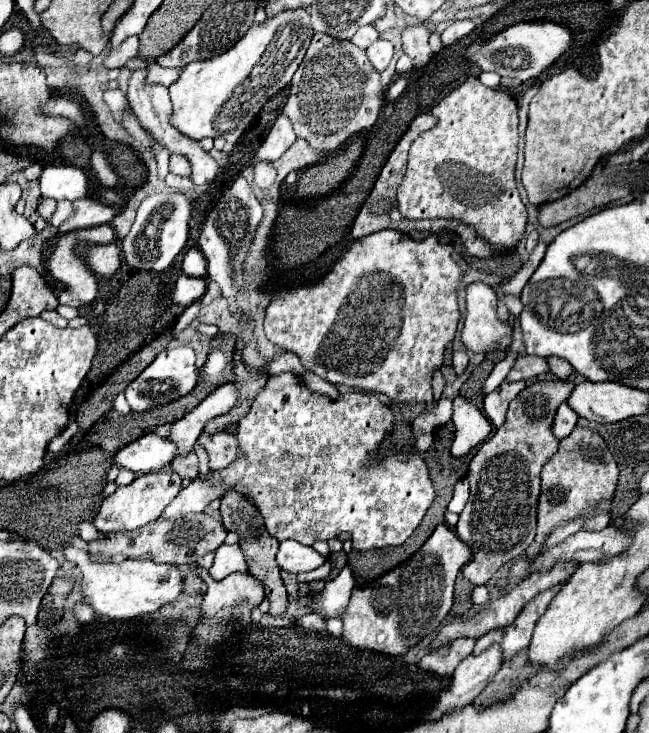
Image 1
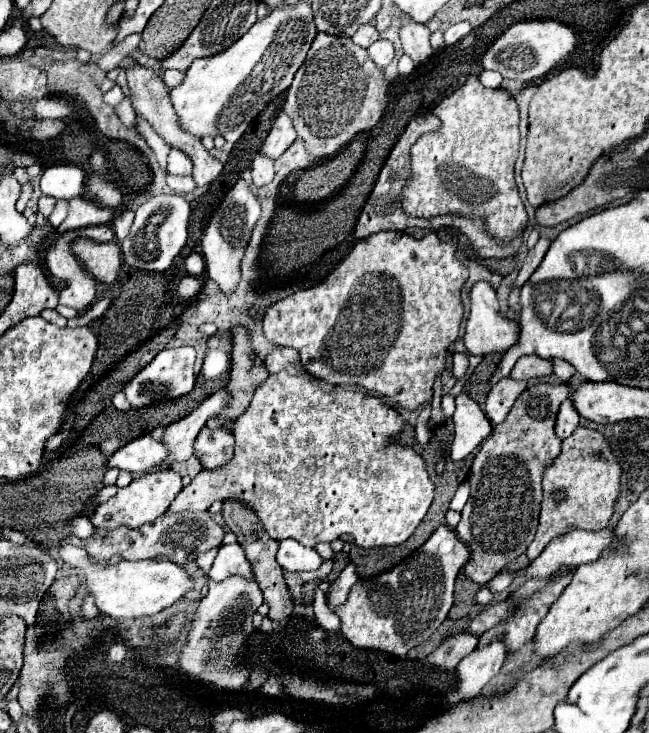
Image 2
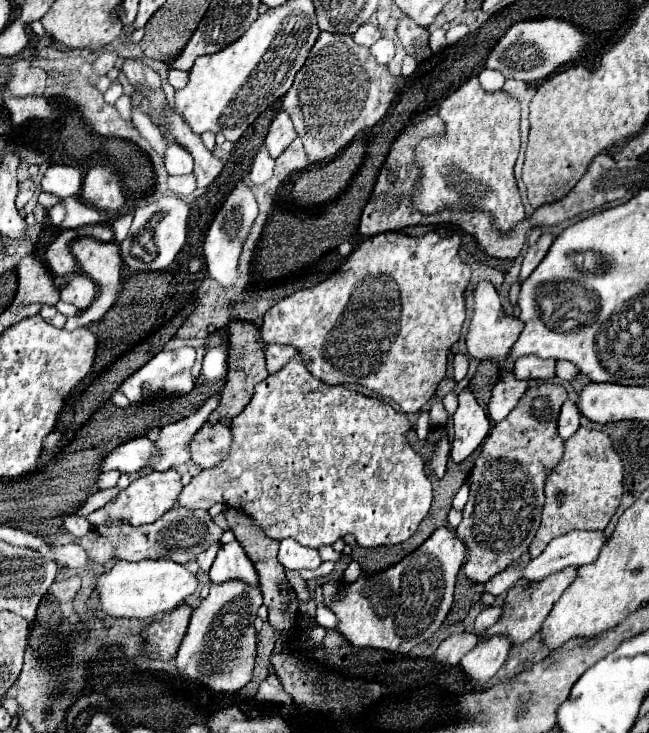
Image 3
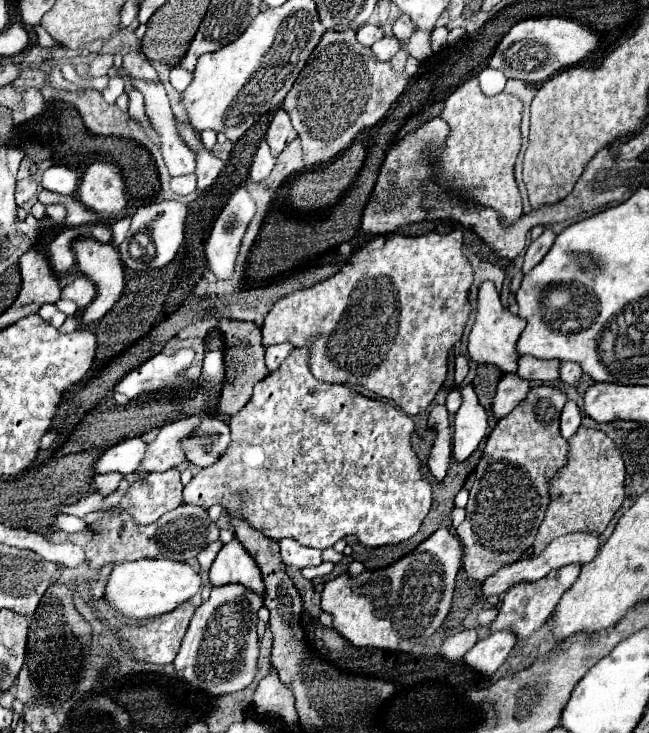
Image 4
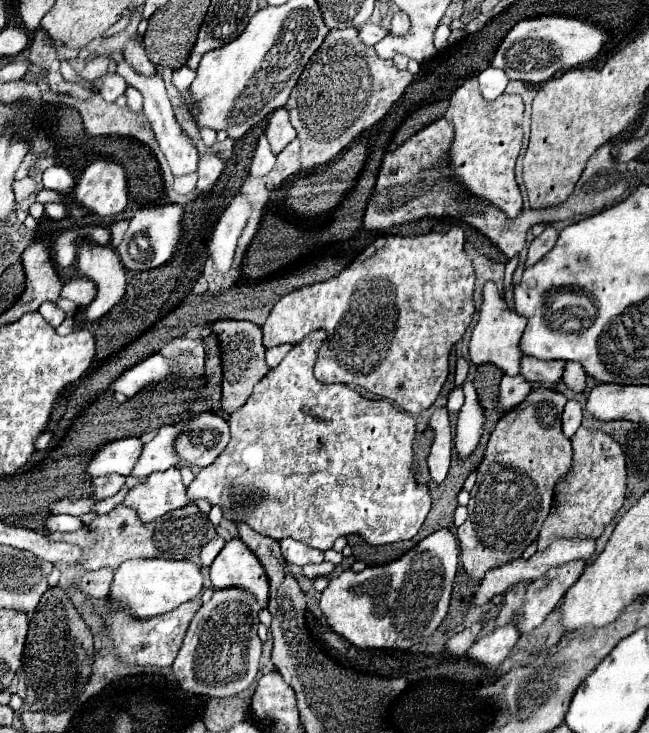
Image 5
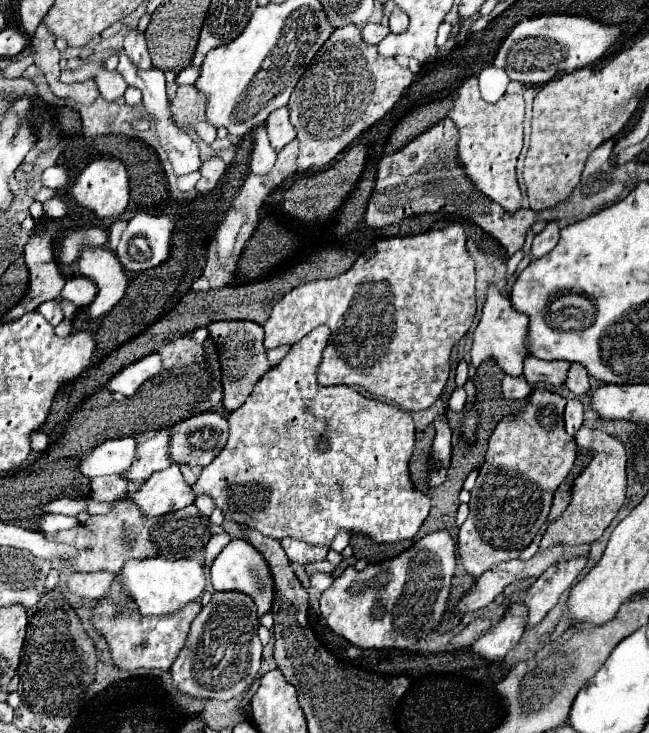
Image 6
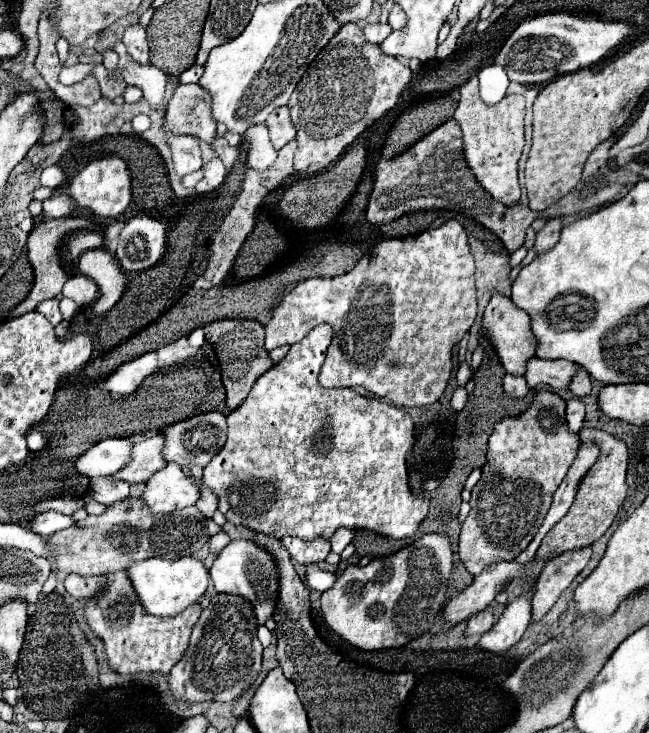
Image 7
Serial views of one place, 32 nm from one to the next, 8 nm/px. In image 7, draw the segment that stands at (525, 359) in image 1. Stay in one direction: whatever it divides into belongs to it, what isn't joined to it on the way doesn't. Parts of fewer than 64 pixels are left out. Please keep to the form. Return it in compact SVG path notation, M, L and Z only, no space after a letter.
M532 358L526 370L526 382L530 388L538 384L548 384L554 390L568 390L574 374L580 370L578 364L570 360L540 360Z

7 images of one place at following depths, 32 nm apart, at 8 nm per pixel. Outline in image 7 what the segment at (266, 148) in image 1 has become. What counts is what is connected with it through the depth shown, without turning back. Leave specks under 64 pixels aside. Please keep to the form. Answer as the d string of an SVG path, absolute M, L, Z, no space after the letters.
M282 106L282 108L276 108L268 120L268 130L270 130L270 140L274 144L276 150L280 150L284 144L288 144L290 140L296 138L296 130L290 122L290 112L288 112L288 106Z

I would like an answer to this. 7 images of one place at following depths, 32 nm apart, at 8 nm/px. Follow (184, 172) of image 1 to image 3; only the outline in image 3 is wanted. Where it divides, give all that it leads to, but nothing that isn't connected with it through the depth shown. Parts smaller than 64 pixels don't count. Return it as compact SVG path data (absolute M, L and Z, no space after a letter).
M168 132L162 134L164 142L166 142L166 152L164 152L164 162L166 162L166 170L172 176L182 176L182 174L192 174L194 170L194 160L192 154L180 146L176 140L172 140L168 136Z

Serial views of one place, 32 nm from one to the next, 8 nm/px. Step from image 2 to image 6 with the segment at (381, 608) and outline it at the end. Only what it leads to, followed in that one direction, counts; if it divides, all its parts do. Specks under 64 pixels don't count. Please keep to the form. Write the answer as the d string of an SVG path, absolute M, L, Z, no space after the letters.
M444 530L426 534L390 560L368 564L364 570L348 566L342 576L322 592L320 612L338 636L362 650L408 648L430 634L444 616L454 568L456 546L452 536Z

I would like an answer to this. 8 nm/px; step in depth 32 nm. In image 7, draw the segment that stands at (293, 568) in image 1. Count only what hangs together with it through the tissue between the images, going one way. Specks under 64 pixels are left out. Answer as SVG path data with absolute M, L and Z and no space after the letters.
M284 536L282 544L290 552L292 560L300 564L316 564L322 562L330 554L330 540L326 538L316 538L316 540L304 540L304 538L294 538L294 536Z

